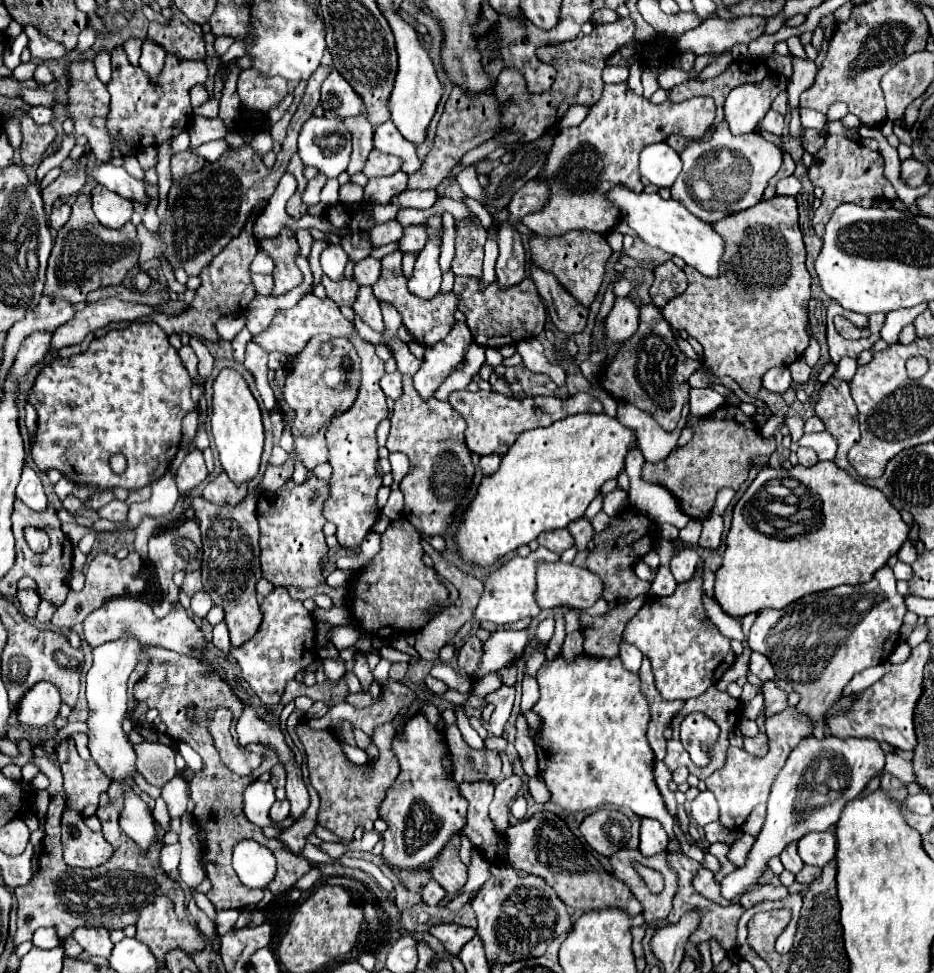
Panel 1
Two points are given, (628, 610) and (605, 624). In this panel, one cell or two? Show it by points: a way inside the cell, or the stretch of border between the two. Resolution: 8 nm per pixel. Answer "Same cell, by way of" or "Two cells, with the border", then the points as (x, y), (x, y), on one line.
Same cell, by way of (616, 616)

